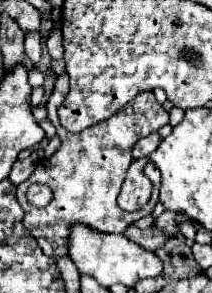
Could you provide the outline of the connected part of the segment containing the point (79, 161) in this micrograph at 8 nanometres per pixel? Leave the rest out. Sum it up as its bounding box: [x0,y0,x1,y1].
[16,73,170,257]

